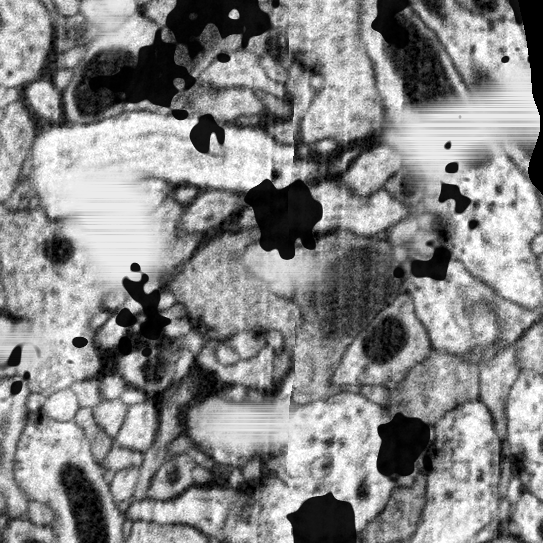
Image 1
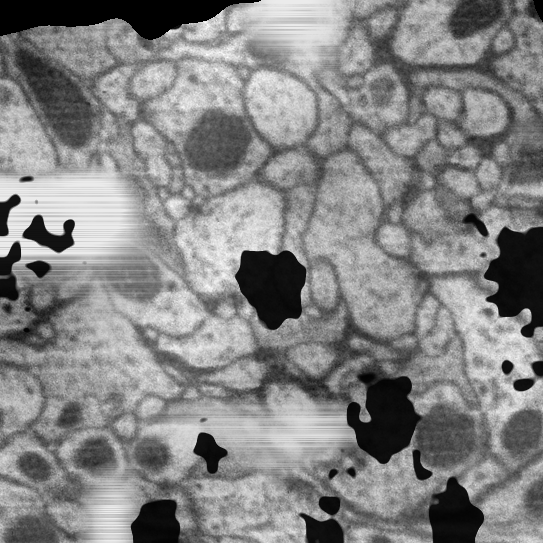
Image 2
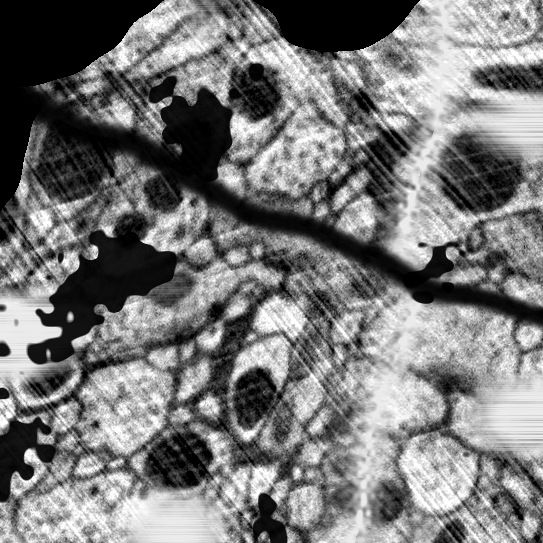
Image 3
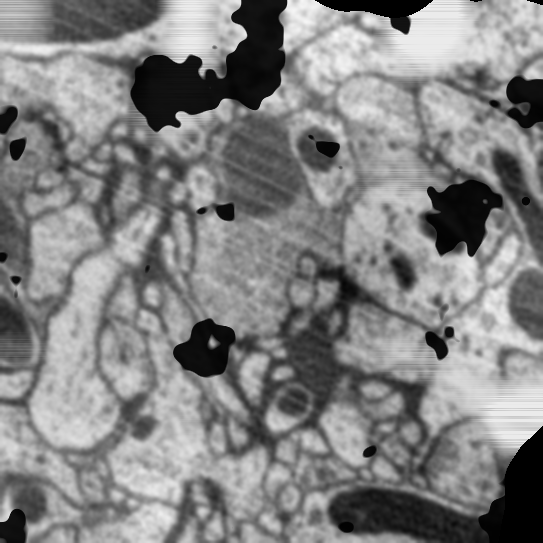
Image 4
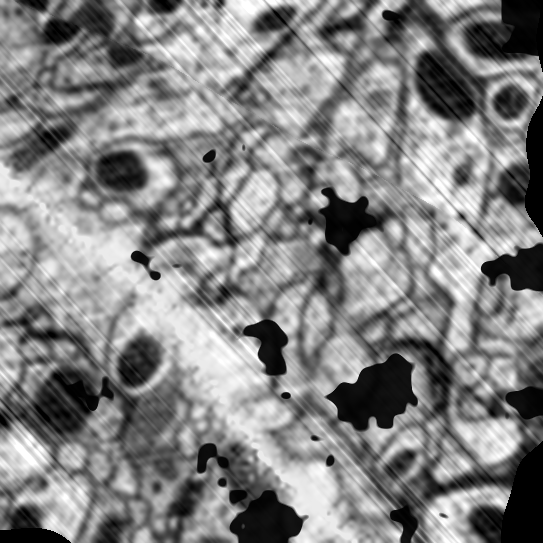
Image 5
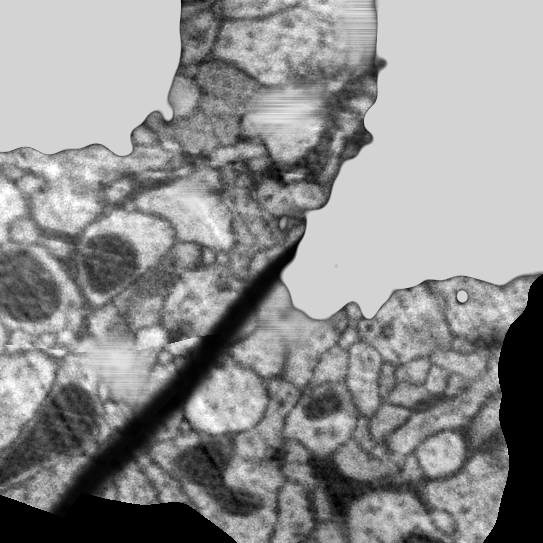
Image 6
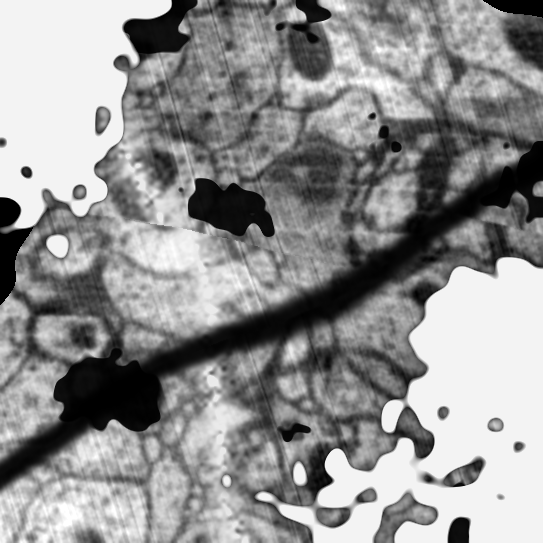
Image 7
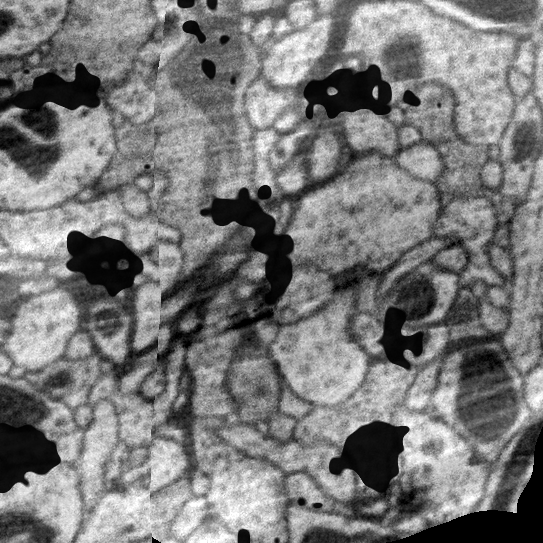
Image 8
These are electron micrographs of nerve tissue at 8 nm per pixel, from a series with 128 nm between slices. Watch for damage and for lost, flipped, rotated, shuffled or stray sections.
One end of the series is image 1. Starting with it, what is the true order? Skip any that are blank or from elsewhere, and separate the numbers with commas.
1, 4, 8, 7, 3, 6, 2, 5

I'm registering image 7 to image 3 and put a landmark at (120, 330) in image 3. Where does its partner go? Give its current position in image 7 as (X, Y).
(140, 314)

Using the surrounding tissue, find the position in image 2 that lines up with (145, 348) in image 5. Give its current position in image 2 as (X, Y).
(133, 282)

